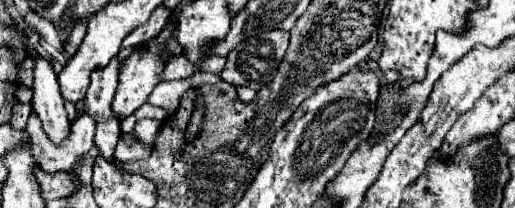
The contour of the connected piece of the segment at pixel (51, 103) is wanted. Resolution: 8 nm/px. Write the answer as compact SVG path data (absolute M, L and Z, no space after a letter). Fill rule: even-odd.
M27 49L35 59L35 83L33 83L33 109L39 113L43 129L53 143L61 143L71 133L71 121L67 119L63 97L59 93L59 81L53 67L39 57L35 51Z

